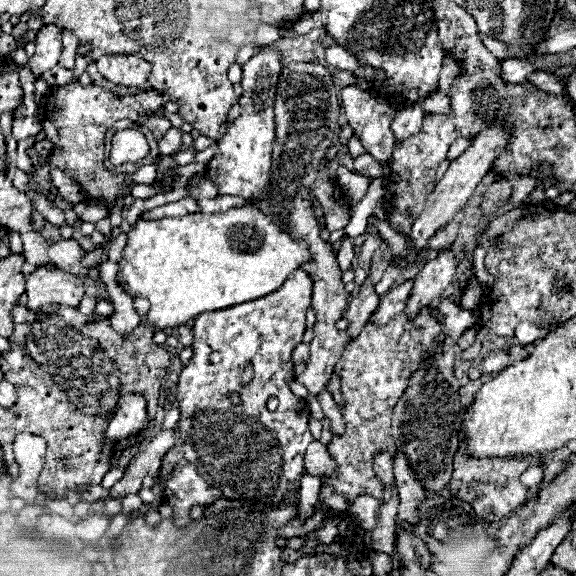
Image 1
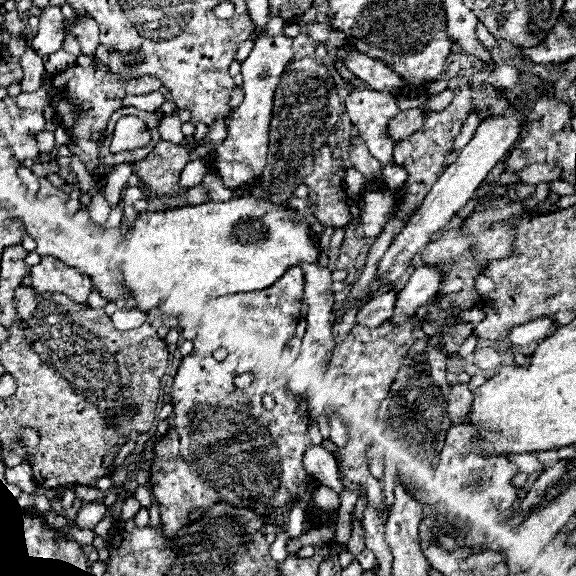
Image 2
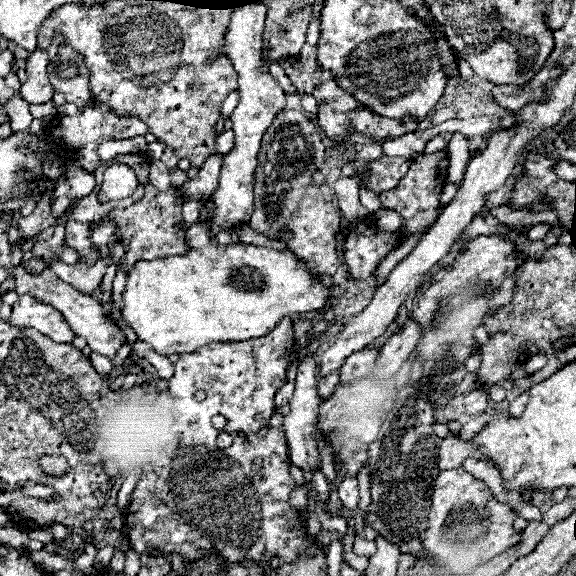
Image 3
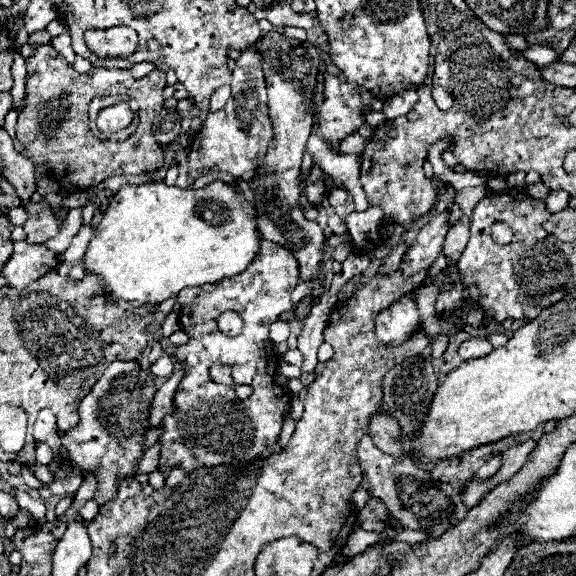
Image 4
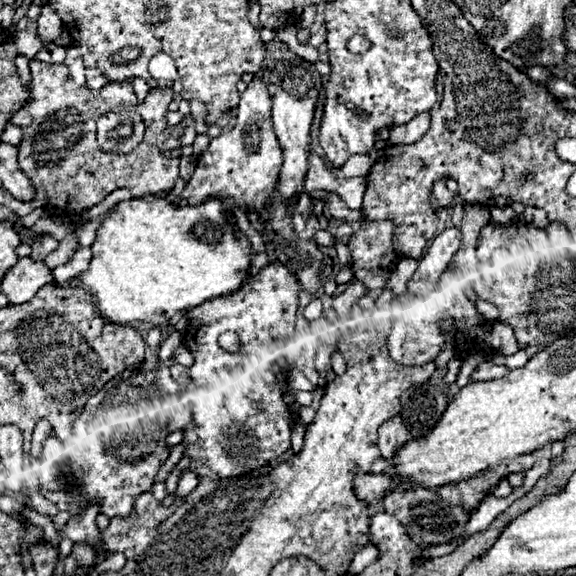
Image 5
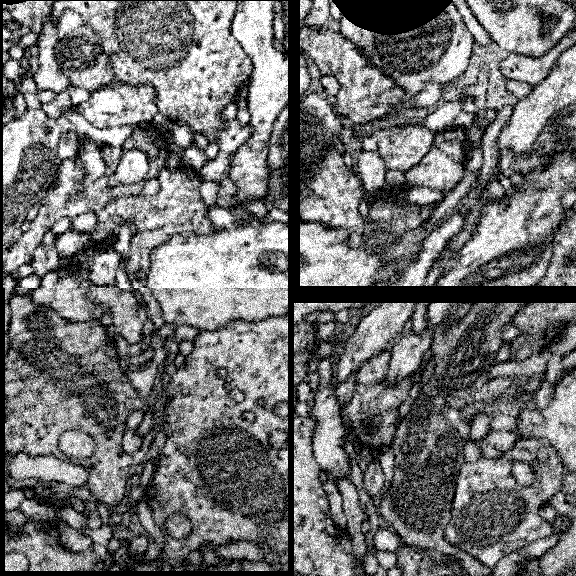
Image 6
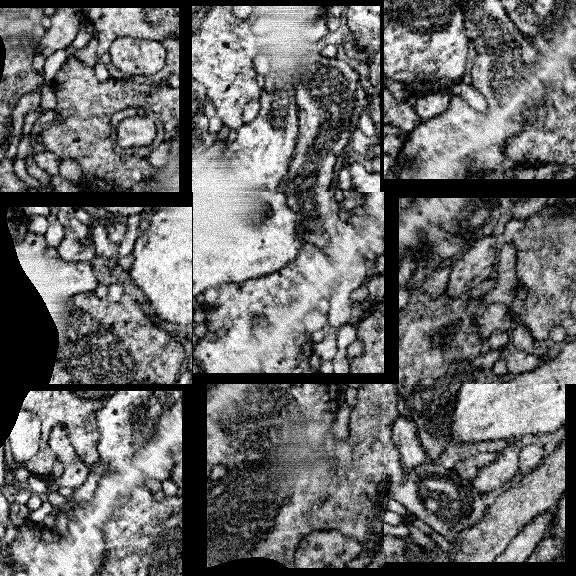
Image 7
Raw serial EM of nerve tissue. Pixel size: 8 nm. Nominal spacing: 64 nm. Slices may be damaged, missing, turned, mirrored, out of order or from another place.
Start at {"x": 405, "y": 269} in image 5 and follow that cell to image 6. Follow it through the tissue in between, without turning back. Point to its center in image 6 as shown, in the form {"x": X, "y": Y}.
{"x": 376, "y": 372}

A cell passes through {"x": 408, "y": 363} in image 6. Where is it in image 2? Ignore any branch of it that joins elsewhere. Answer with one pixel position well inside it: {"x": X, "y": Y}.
{"x": 421, "y": 287}

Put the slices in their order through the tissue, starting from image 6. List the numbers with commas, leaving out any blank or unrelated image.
6, 3, 2, 1, 7, 4, 5

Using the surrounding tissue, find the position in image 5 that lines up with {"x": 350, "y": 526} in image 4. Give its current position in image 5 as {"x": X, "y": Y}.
{"x": 361, "y": 544}

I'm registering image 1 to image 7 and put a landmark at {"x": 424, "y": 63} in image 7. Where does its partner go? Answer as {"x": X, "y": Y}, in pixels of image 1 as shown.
{"x": 397, "y": 81}

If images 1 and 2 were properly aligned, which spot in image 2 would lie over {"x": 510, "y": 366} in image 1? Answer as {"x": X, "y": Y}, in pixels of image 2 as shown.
{"x": 498, "y": 369}

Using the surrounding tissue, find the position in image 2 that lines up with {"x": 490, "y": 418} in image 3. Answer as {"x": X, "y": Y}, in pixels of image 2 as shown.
{"x": 501, "y": 373}

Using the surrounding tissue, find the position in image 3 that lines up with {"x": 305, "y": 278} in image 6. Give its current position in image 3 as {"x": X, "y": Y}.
{"x": 280, "y": 300}

